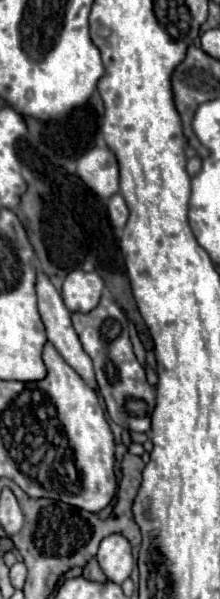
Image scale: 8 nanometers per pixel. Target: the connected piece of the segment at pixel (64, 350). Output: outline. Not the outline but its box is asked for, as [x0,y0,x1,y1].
[36,274,98,390]

